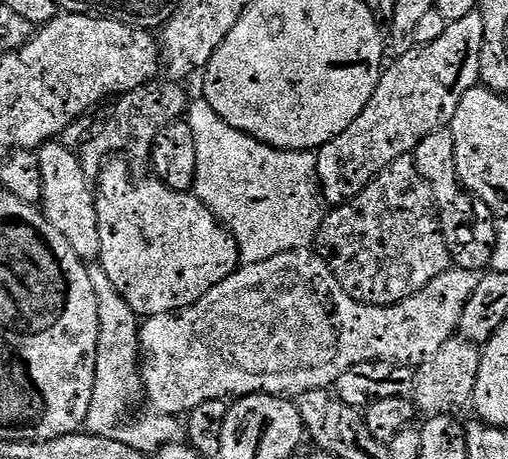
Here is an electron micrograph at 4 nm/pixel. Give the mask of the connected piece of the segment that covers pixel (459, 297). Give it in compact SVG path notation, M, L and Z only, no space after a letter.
M316 249L292 250L283 252L279 256L271 256L271 260L256 262L250 266L242 265L234 274L227 276L207 296L203 296L193 306L185 310L179 310L176 314L151 314L140 323L140 370L142 384L145 388L144 401L149 402L149 410L154 415L185 416L192 410L199 410L200 406L207 401L217 399L233 400L246 398L249 394L275 394L278 396L300 396L308 390L329 390L347 368L355 368L355 364L364 362L395 362L398 366L421 366L429 357L435 356L435 352L443 344L451 341L458 333L460 317L463 316L464 306L468 298L475 292L478 275L472 270L458 270L450 268L443 276L431 280L427 288L423 288L417 294L412 294L407 300L397 302L394 306L365 306L356 302L350 294L339 284L339 280L331 272L324 258L317 253Z

